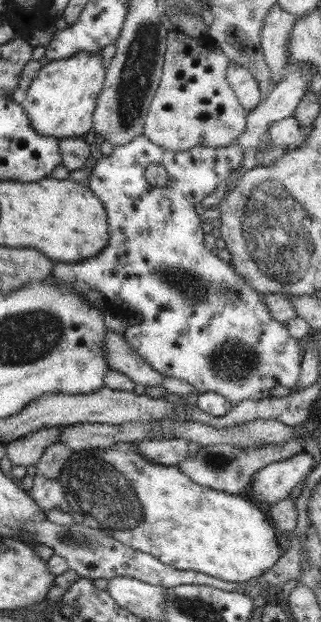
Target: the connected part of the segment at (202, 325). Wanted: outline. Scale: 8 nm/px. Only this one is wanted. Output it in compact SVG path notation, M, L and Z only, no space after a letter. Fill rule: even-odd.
M141 134L128 144L114 146L109 156L104 155L96 161L85 184L106 210L110 236L107 246L87 259L54 264L56 270L52 268L51 276L56 284L69 286L78 294L98 290L105 298L107 307L114 306L115 312L123 317L137 317L138 322L126 326L122 337L151 369L162 377L172 376L188 382L198 394L212 391L222 395L232 407L239 400L268 397L268 390L274 386L291 390L299 381L300 372L300 346L292 340L285 325L271 317L261 293L248 286L235 273L234 266L230 268L202 246L202 230L194 204L210 194L216 182L226 179L238 169L240 160L242 151L234 144L219 148L195 146L175 152L155 146ZM152 163L160 164L168 174L163 187L149 186L143 178L144 169ZM166 194L172 194L176 200L172 200L170 208L159 208L164 206L160 198Z

